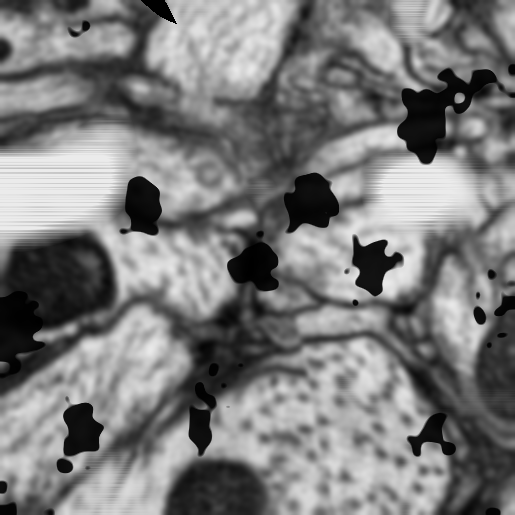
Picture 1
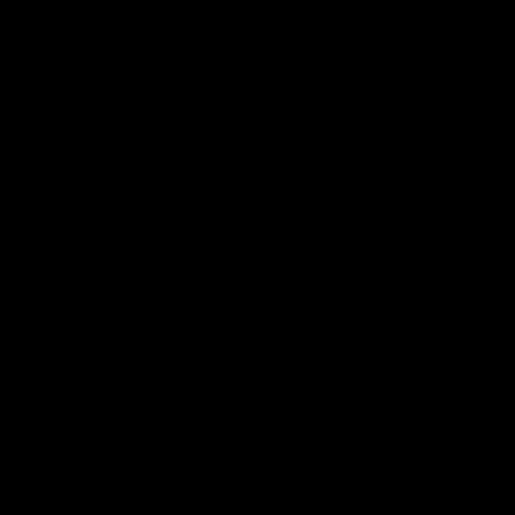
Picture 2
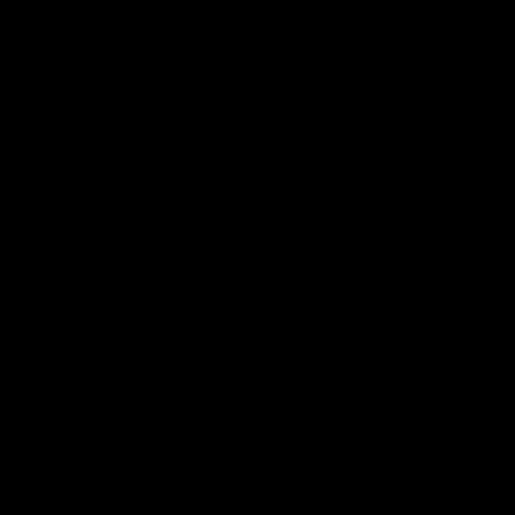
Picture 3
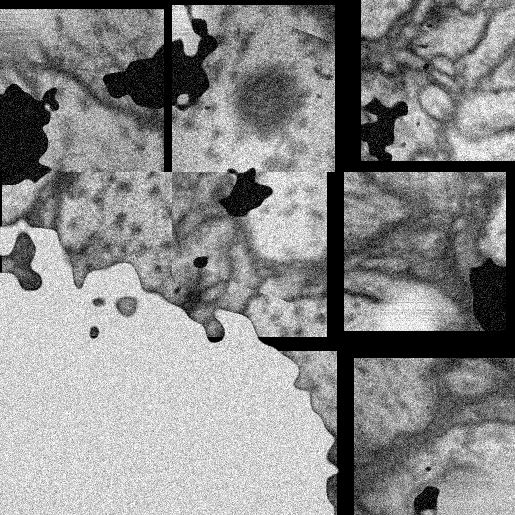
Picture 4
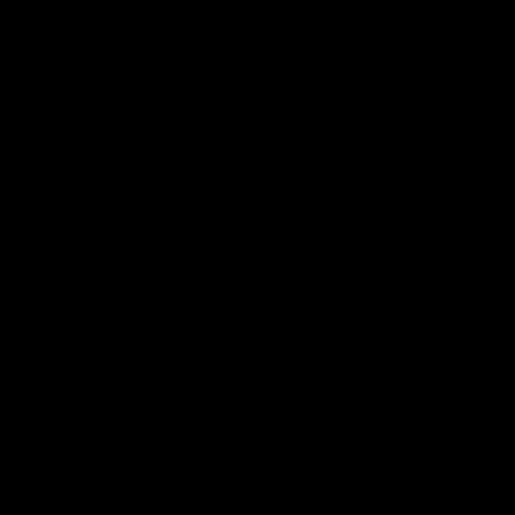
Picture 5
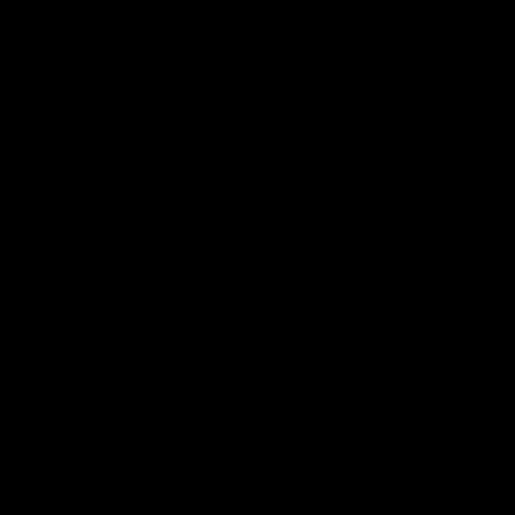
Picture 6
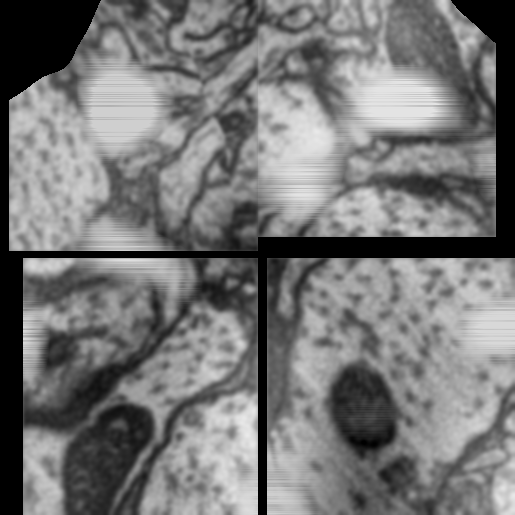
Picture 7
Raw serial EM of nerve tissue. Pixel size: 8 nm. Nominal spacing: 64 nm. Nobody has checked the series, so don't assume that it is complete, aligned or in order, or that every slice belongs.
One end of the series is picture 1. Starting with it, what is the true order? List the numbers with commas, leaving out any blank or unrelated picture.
1, 7, 4

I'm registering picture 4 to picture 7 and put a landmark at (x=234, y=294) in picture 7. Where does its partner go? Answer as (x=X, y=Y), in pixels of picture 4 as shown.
(x=476, y=215)

